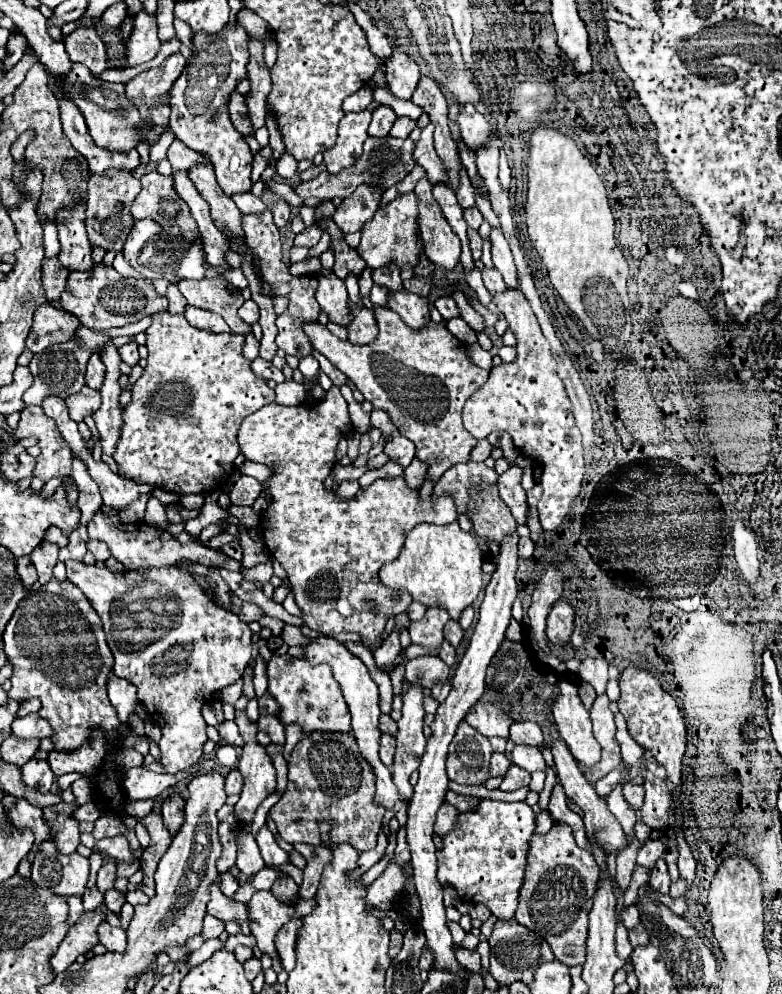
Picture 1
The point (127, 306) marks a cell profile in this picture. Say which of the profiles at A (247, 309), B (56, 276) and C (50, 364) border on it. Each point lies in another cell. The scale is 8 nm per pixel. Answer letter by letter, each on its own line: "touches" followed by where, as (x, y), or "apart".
A: apart
B: touches (64, 286)
C: touches (115, 326)

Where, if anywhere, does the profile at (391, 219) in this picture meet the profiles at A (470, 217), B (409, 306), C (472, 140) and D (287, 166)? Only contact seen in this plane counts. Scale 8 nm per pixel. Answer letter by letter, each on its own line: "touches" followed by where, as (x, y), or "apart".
A: apart
B: apart
C: apart
D: apart

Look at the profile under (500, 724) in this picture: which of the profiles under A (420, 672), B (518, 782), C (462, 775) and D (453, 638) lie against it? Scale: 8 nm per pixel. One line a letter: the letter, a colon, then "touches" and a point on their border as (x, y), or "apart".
A: apart
B: apart
C: touches (476, 729)
D: apart

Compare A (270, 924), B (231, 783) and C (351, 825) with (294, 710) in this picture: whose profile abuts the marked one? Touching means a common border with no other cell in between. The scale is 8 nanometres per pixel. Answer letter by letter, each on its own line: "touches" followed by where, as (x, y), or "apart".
A: apart
B: apart
C: touches (328, 731)

